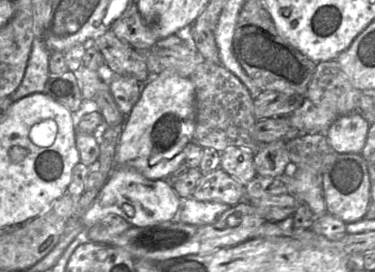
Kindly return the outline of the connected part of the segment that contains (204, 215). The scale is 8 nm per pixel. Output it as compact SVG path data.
M192 197L181 198L181 208L175 220L184 224L203 226L212 224L229 205L218 202L198 201Z

